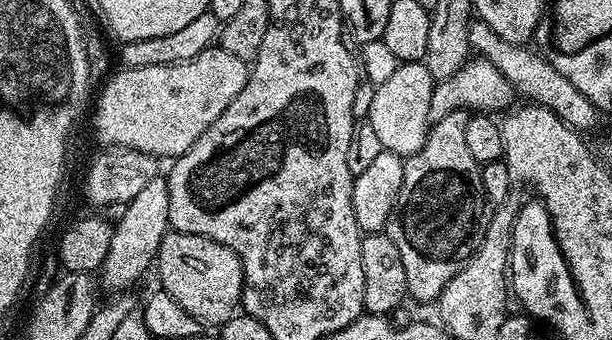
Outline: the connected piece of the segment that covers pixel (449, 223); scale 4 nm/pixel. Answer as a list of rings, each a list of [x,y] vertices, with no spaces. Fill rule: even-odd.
[[[454,109],[453,111],[449,111],[449,115],[438,118],[438,120],[428,128],[427,138],[421,147],[421,151],[412,153],[403,163],[401,191],[397,195],[395,210],[391,213],[391,218],[387,221],[385,231],[389,235],[389,239],[393,239],[393,243],[397,243],[397,251],[401,251],[401,263],[405,267],[405,283],[407,284],[407,292],[412,302],[414,300],[431,301],[431,303],[438,302],[439,296],[445,291],[445,287],[449,281],[453,279],[453,275],[457,275],[457,271],[461,271],[463,264],[481,247],[481,243],[485,239],[485,231],[491,222],[493,206],[485,195],[485,187],[481,183],[481,166],[477,159],[473,159],[473,154],[469,152],[469,146],[465,144],[465,123],[469,123],[471,116],[472,114],[468,112],[468,110]]]

